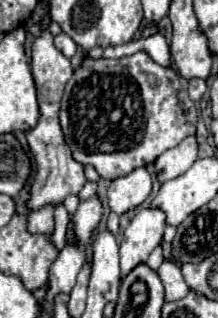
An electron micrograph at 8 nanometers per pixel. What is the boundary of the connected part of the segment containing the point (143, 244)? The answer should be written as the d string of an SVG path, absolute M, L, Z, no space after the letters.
M142 208L130 222L128 234L124 230L120 242L120 268L122 276L126 276L136 264L146 262L150 252L162 242L166 222L164 212L156 208Z

